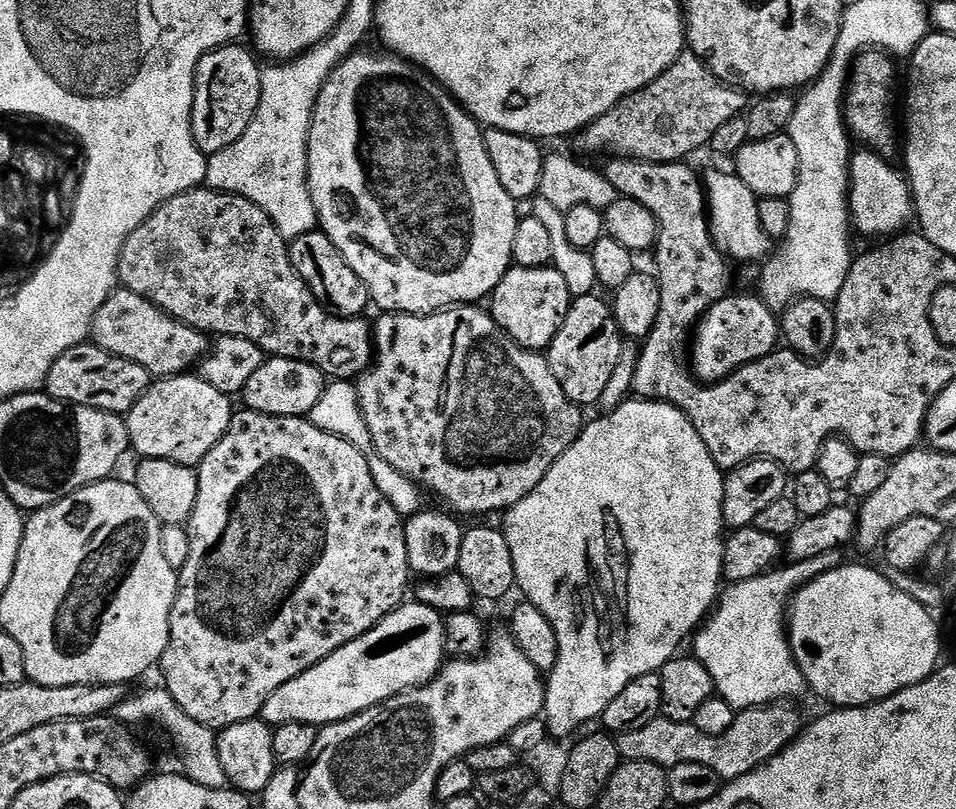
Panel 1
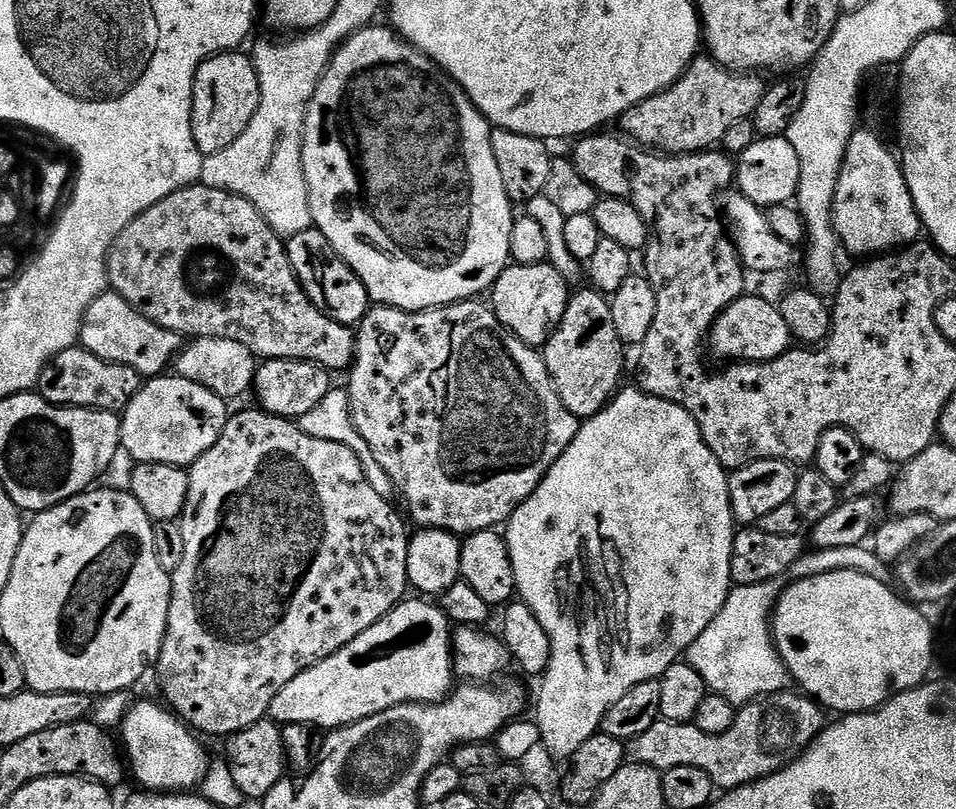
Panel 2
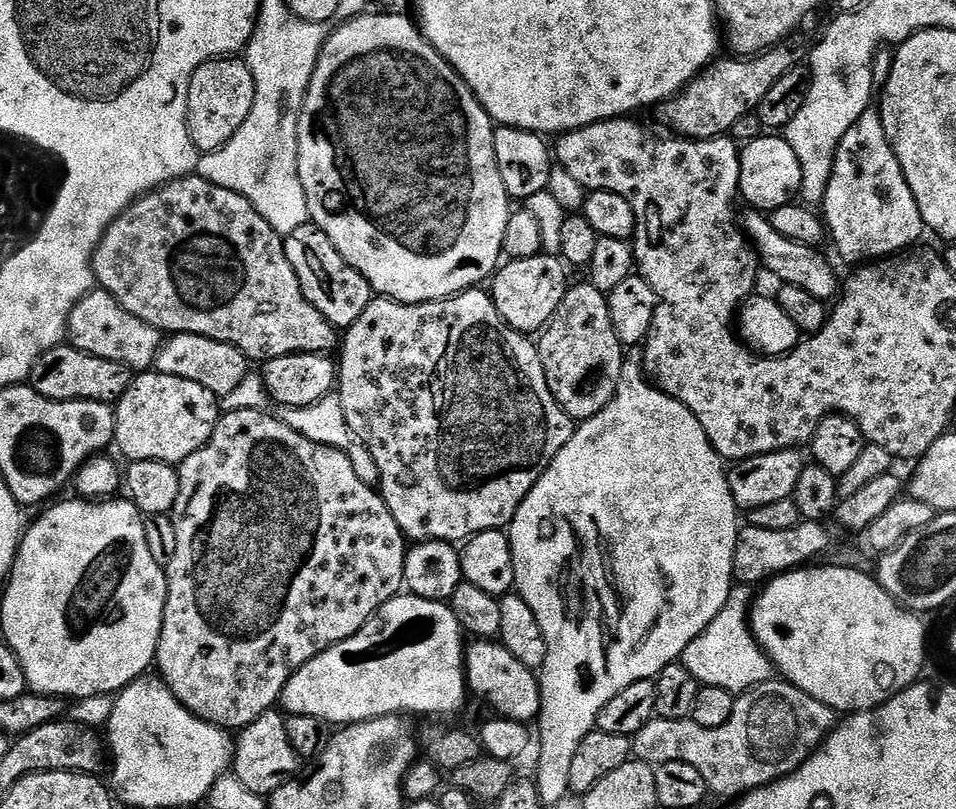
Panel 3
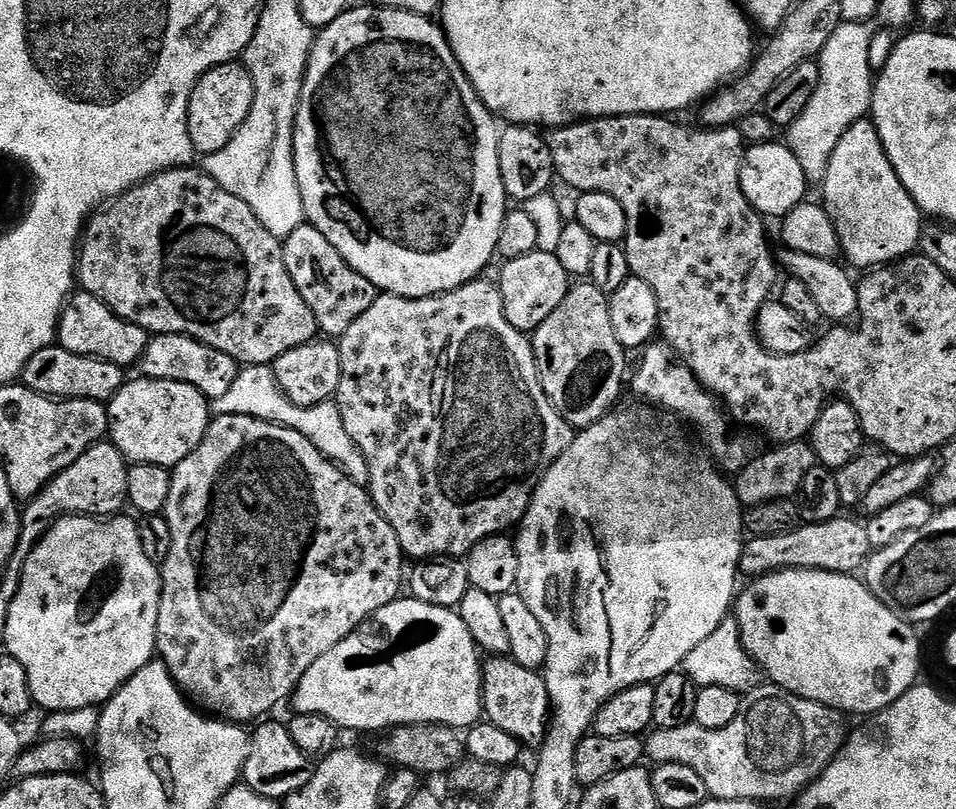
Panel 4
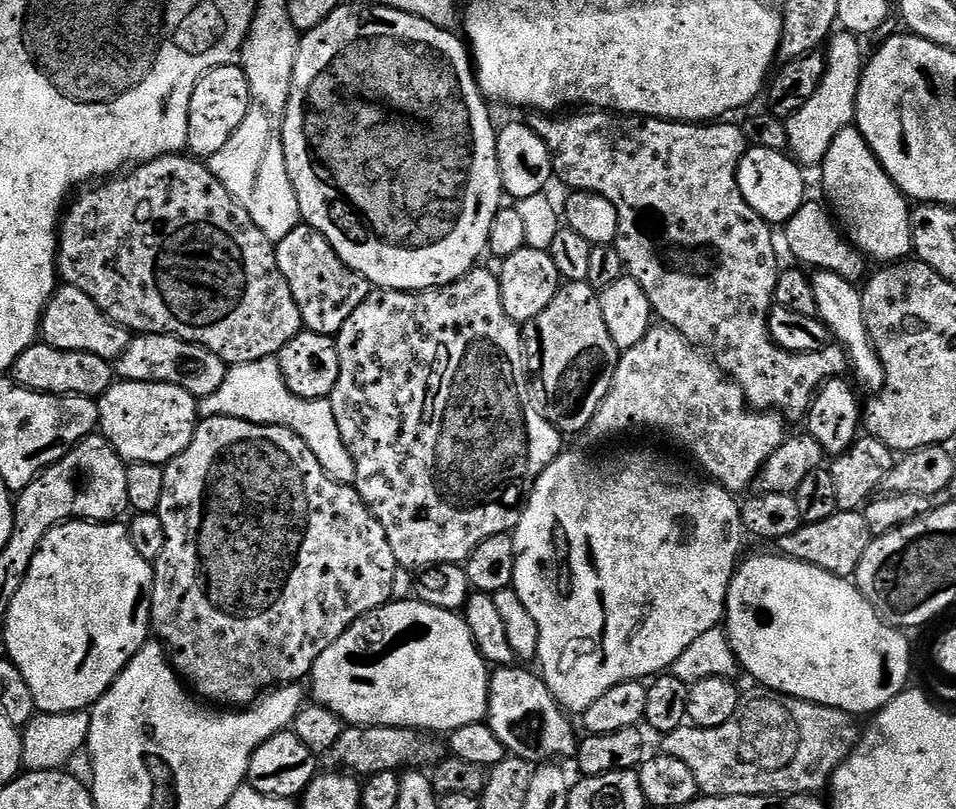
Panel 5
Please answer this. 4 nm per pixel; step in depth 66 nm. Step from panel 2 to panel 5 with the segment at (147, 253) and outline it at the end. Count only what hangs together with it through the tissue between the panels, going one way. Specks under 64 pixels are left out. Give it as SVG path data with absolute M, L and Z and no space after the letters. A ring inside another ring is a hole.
M191 154L159 156L157 160L143 161L127 174L113 175L84 191L88 190L89 192L82 193L80 197L77 195L67 205L58 225L58 276L65 285L82 290L82 294L91 298L115 324L121 324L129 333L167 332L170 336L200 344L206 350L218 354L218 358L222 358L225 364L231 366L275 357L282 350L282 346L286 346L286 342L290 342L290 338L294 338L304 328L298 302L294 302L294 294L290 294L290 286L282 270L278 270L278 258L273 241L268 240L266 234L258 230L258 226L254 226L254 218L250 218L250 214L242 210L242 206L233 198L230 190L226 190L226 186L222 186L222 182L214 178L214 174L203 159Z

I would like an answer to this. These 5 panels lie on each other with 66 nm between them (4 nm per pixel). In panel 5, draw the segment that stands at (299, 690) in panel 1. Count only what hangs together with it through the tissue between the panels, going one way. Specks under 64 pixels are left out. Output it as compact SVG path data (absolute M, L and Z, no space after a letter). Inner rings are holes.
M399 598L393 599L391 602L383 604L381 608L375 608L373 612L367 612L362 618L358 618L344 631L342 638L338 638L338 642L334 642L326 650L322 650L322 654L318 658L318 662L314 662L310 673L310 681L312 680L312 692L310 688L310 696L315 703L326 706L330 710L334 710L334 714L338 714L340 719L344 721L348 726L367 726L370 724L376 724L377 726L386 726L387 728L419 728L429 734L450 734L454 730L458 730L462 726L470 726L471 724L481 723L487 717L488 714L488 681L490 679L490 665L487 660L484 659L484 655L478 650L478 646L474 642L474 638L470 634L470 626L466 626L463 615L459 611L451 612L450 610L442 610L438 606L430 606L429 604L423 604L421 600L415 598L409 598L409 600L399 600Z

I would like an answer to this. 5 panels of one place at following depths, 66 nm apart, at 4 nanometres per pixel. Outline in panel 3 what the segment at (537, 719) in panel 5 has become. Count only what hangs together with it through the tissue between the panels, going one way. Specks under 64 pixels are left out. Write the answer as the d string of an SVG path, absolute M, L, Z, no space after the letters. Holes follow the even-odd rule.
M473 639L464 649L464 678L467 687L481 696L497 717L513 720L525 726L531 725L540 715L540 682L533 669L522 666L510 650L496 640Z

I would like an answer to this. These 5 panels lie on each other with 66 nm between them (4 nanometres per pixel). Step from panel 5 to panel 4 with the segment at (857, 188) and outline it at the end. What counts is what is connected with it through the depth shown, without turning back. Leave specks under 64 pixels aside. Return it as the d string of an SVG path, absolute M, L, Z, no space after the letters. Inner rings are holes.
M871 119L859 120L842 136L831 155L822 187L822 203L834 222L841 253L851 267L872 270L917 251L924 215L902 186Z

